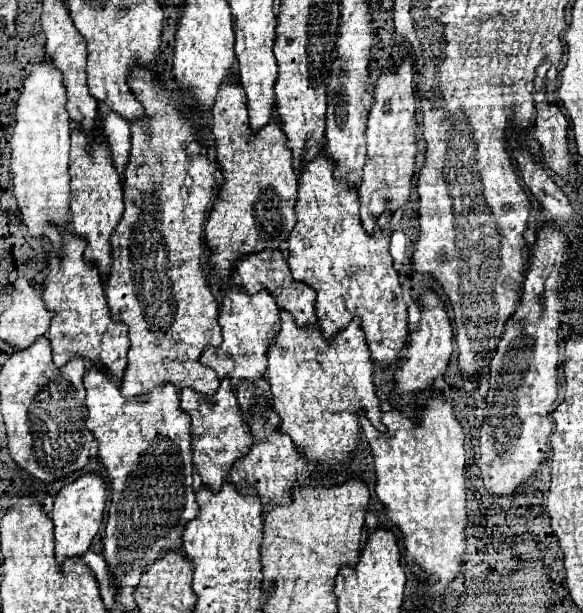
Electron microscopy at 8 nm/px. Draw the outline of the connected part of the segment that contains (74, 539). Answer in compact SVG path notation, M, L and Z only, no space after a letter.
M82 475L74 483L66 485L54 497L52 521L54 521L54 535L56 535L56 565L62 569L62 561L68 557L82 557L92 539L96 537L106 509L106 485L100 475Z

